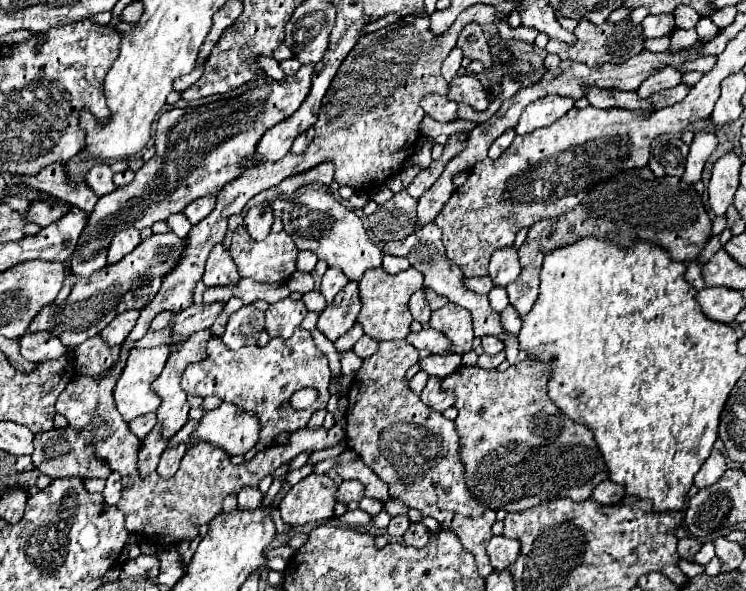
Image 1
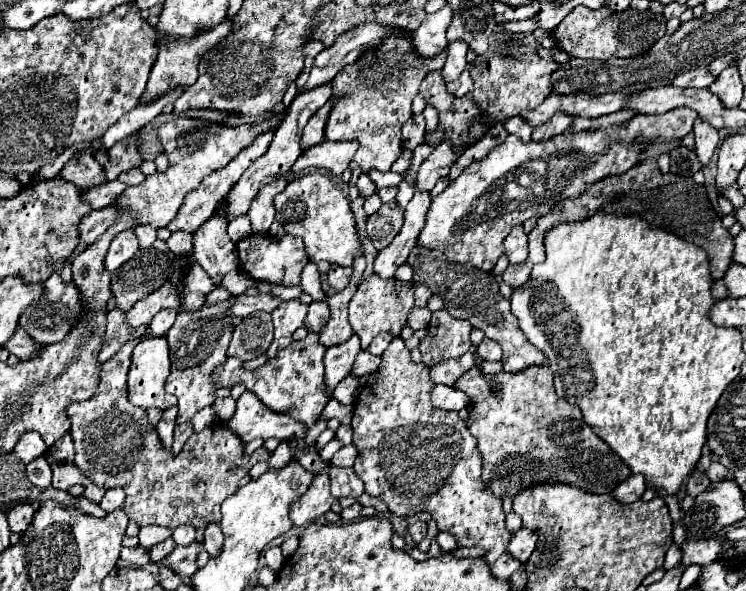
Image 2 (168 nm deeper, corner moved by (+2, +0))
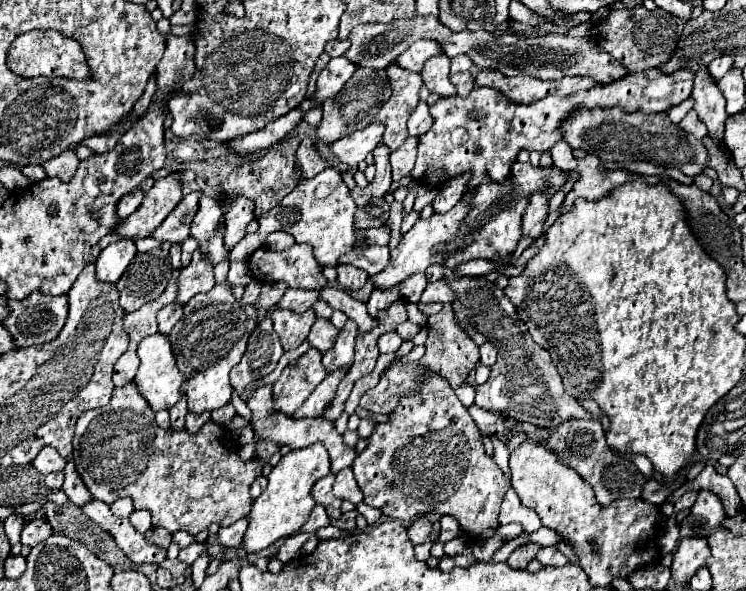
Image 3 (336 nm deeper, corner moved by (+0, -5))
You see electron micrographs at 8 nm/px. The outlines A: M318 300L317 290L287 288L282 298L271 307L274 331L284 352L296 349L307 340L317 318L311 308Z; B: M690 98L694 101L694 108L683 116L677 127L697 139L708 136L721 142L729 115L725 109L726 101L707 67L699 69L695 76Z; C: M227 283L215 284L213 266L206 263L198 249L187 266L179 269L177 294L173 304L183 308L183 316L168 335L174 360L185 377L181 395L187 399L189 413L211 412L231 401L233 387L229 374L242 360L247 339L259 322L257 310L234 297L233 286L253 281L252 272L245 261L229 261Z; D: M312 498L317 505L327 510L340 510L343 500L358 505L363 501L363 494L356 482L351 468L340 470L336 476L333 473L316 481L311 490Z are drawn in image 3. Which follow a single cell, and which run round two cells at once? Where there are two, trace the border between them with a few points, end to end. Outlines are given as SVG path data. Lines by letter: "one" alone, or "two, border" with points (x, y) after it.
A: two, border (310, 307), (303, 312), (295, 312), (287, 308), (273, 309), (271, 311)
B: two, border (692, 110), (706, 127), (707, 135)
C: two, border (215, 286), (212, 286), (207, 291), (197, 293), (182, 307)
D: two, border (335, 476), (332, 483), (332, 493), (342, 500)

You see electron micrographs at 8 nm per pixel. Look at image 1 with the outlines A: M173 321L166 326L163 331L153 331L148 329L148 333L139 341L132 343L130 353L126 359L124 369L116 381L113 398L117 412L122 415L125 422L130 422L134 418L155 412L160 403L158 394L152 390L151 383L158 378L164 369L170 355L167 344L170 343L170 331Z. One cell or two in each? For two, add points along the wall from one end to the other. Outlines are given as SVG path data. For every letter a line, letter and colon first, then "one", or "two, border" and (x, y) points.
A: two, border (166, 345), (148, 346), (131, 348)

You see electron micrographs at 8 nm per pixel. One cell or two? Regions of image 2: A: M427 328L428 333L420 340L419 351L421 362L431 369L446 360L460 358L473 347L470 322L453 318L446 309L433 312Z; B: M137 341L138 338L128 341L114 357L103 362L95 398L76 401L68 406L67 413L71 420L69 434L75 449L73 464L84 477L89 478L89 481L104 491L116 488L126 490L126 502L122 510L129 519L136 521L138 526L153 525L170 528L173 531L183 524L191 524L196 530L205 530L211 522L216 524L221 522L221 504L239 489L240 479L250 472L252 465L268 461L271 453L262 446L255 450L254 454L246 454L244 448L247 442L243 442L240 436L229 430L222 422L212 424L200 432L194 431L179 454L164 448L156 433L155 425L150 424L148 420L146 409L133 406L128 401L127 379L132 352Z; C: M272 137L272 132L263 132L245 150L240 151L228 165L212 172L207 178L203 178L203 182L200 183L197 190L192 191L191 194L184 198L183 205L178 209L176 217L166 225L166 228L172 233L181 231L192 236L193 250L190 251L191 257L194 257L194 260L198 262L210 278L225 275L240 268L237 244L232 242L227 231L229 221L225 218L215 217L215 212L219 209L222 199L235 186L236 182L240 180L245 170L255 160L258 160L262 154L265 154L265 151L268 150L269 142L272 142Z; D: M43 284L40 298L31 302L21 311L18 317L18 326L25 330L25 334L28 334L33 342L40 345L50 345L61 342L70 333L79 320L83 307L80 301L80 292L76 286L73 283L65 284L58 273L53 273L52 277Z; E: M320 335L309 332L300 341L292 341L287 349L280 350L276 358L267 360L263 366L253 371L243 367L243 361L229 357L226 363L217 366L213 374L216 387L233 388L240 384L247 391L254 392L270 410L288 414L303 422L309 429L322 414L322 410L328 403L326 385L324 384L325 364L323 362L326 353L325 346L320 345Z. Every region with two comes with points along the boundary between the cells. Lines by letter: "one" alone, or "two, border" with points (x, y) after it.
A: one
B: one
C: two, border (214, 215), (201, 223), (190, 234)
D: one
E: one

